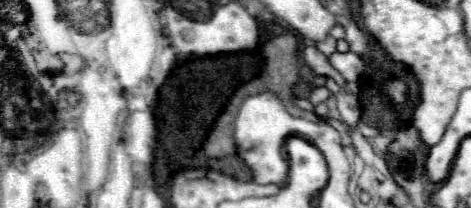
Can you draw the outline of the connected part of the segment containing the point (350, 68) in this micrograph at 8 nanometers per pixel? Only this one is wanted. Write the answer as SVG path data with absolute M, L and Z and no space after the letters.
M334 52L328 60L346 80L358 80L362 70L364 70L362 58L358 54L354 54L354 52L346 52L346 54Z

